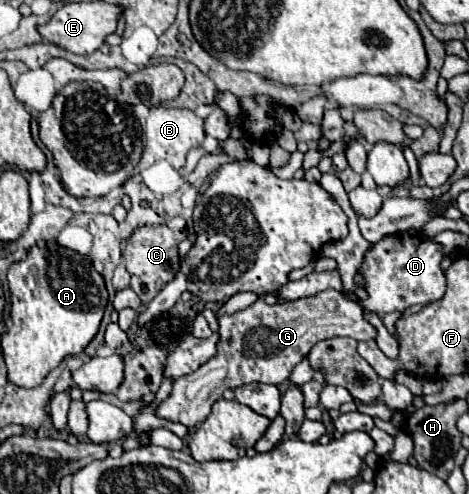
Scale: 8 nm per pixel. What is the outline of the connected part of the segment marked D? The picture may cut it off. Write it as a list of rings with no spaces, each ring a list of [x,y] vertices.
[[[420,230],[404,232],[398,236],[384,236],[380,242],[374,244],[372,250],[366,252],[364,264],[360,268],[366,278],[364,288],[368,292],[368,300],[360,304],[370,312],[388,314],[396,310],[402,312],[414,304],[428,304],[440,300],[446,292],[446,276],[440,270],[440,262],[440,246],[432,238],[426,238]]]

